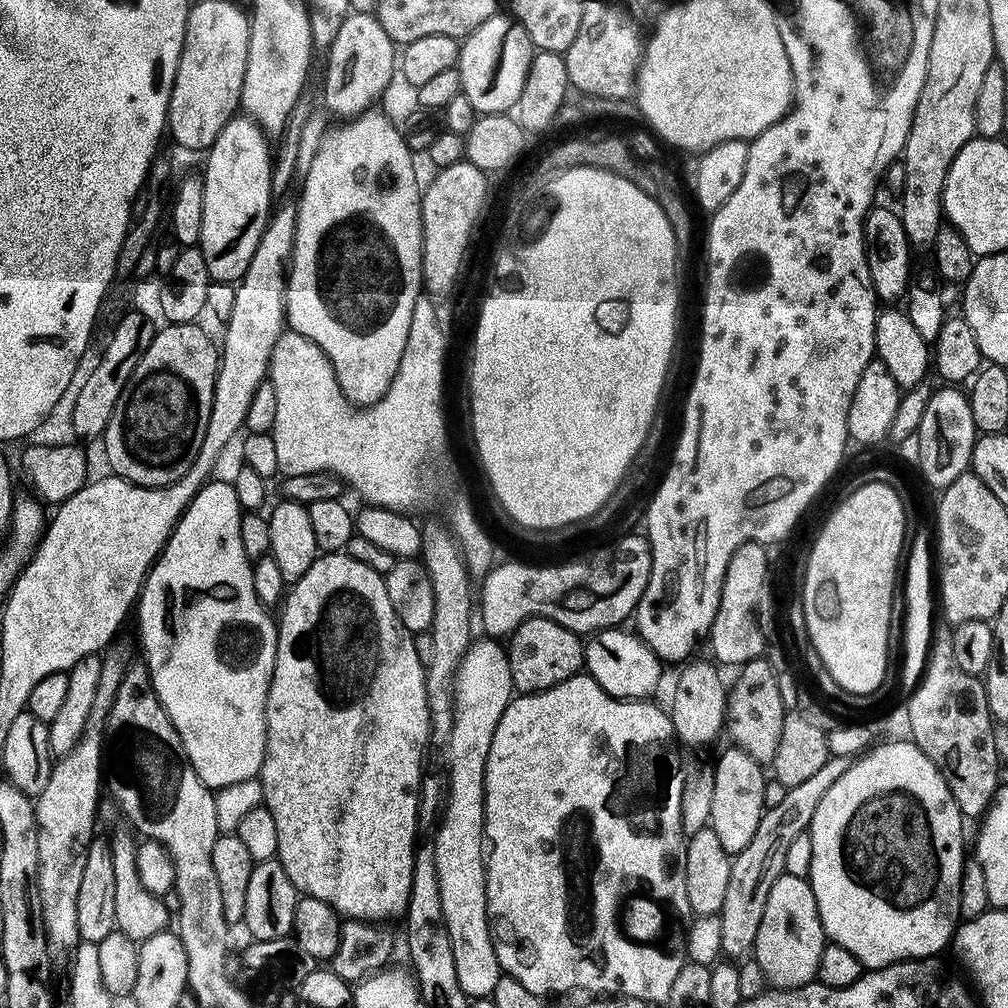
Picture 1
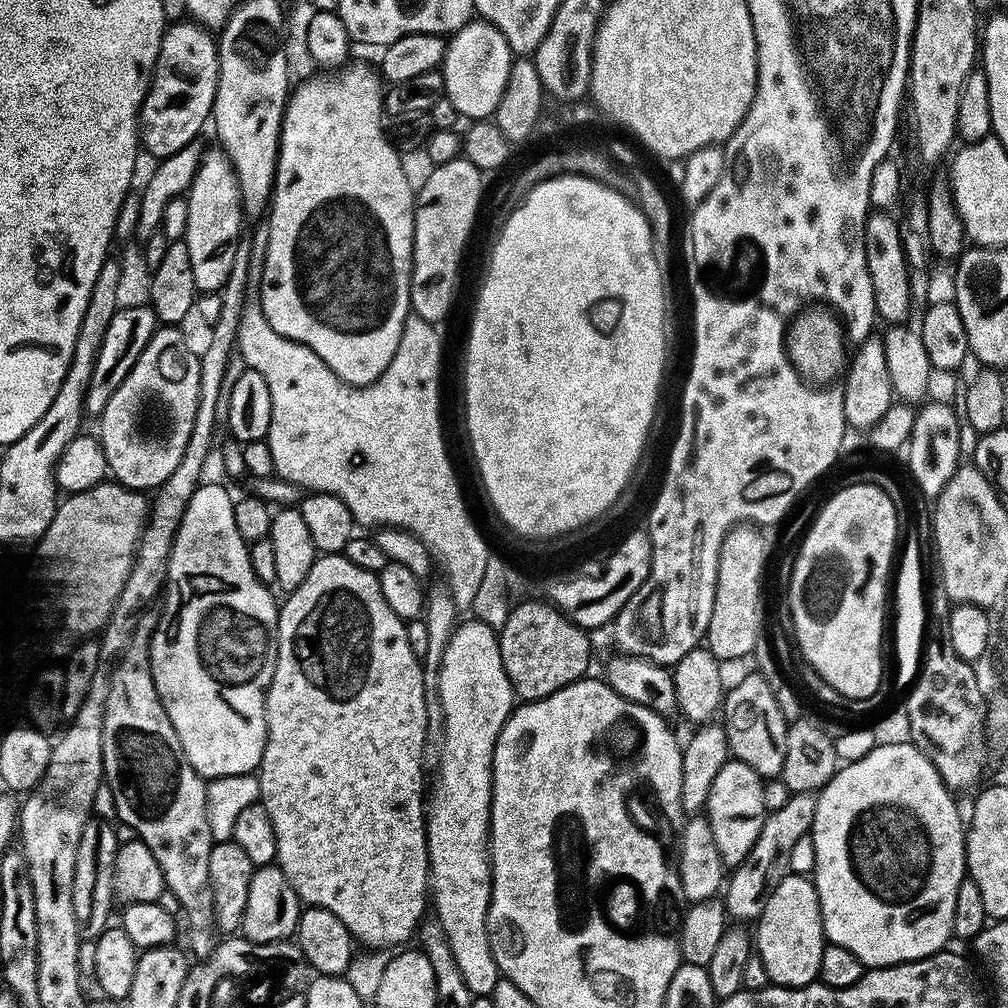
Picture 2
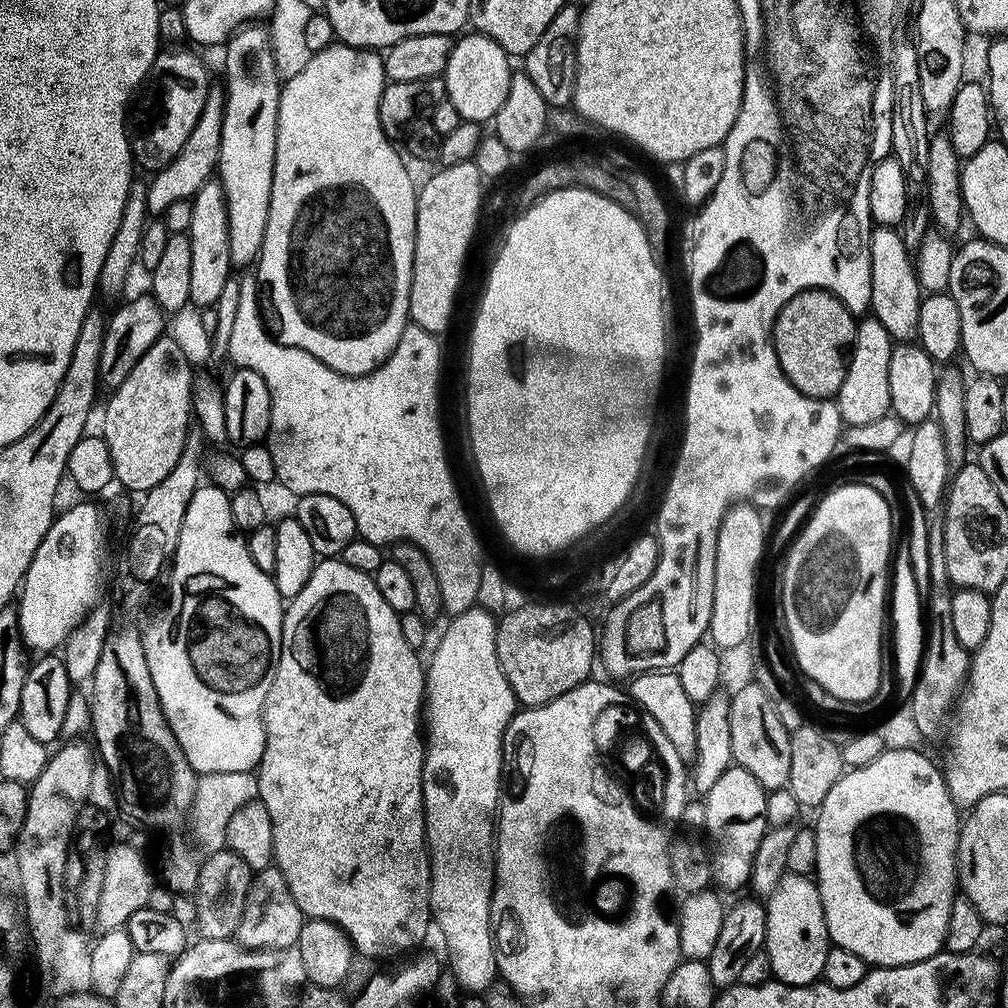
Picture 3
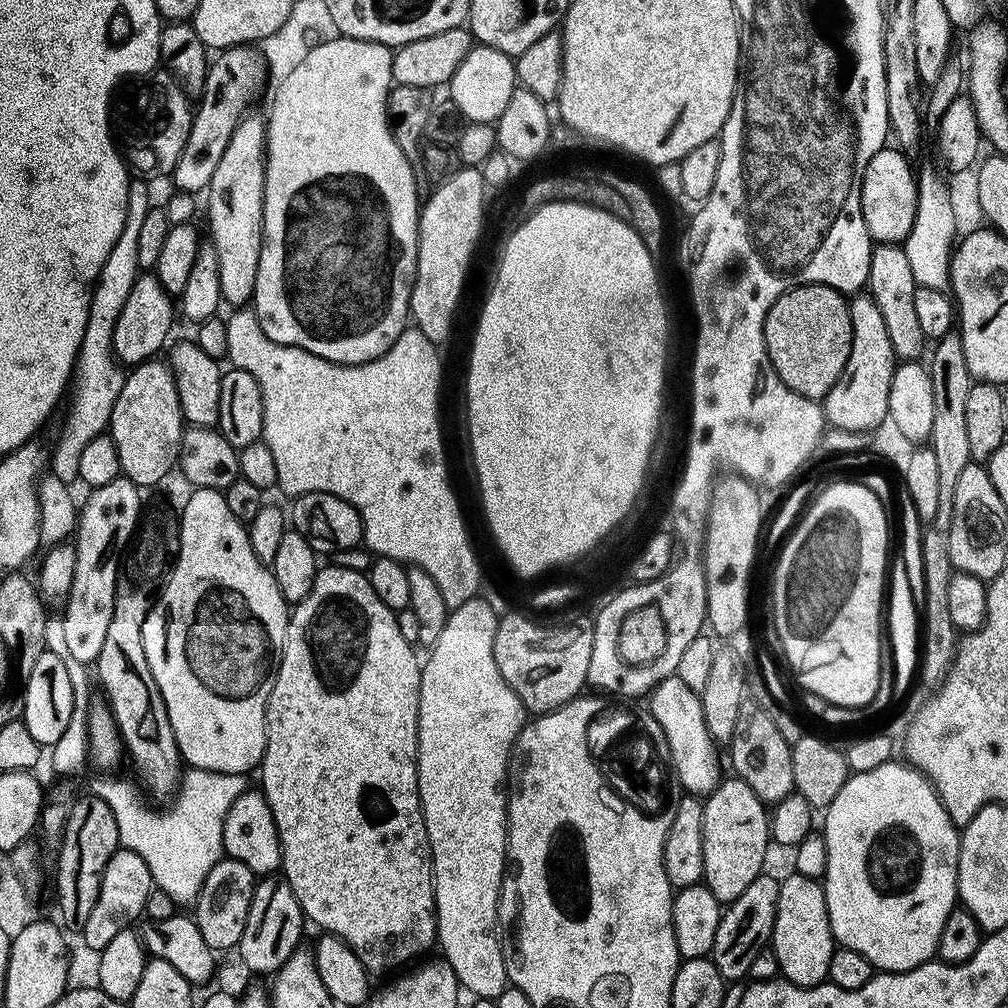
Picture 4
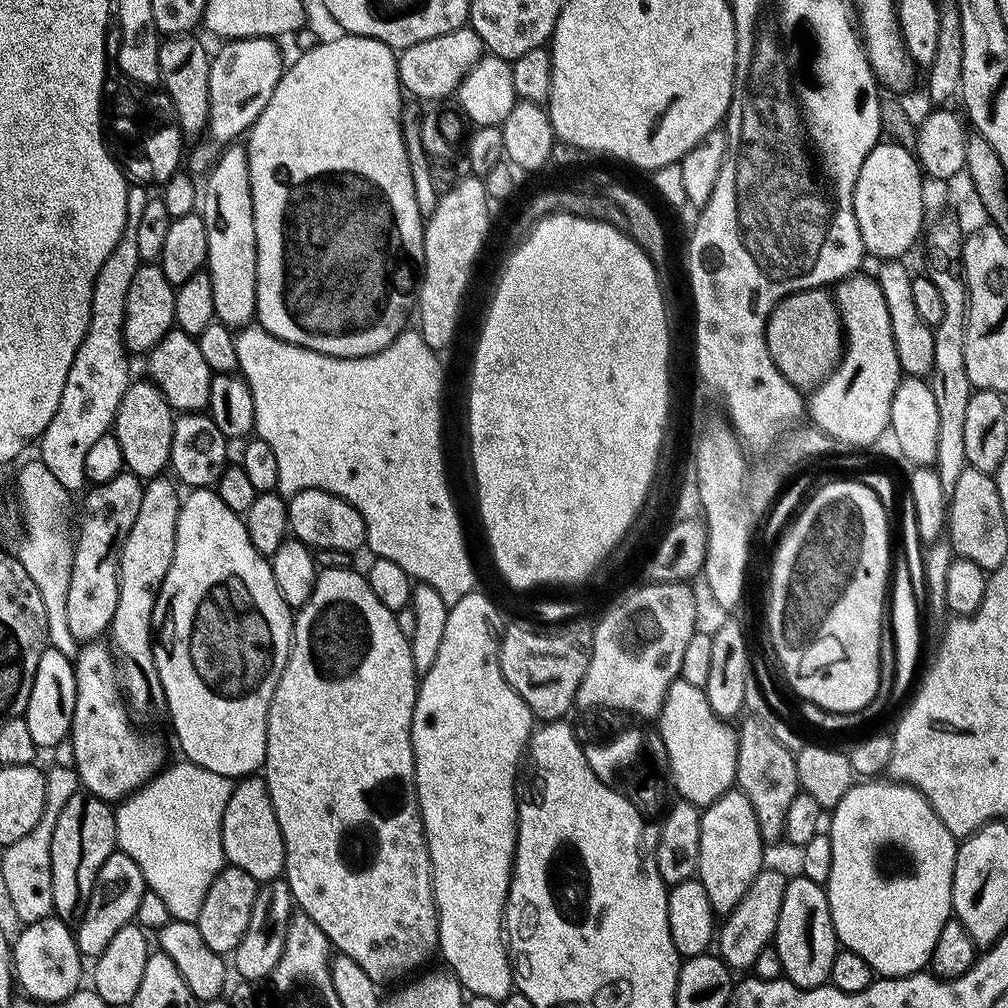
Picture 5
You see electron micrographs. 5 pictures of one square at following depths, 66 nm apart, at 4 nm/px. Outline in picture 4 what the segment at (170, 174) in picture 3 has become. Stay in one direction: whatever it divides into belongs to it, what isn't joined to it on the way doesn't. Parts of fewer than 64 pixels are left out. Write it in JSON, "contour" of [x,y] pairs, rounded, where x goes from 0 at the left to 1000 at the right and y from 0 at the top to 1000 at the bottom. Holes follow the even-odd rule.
{"contour":[[[234,45],[221,49],[215,56],[205,66],[205,75],[198,90],[198,103],[196,99],[191,112],[188,135],[171,172],[173,185],[178,189],[196,192],[205,188],[208,177],[215,169],[216,160],[223,152],[228,133],[245,112],[245,106],[261,89],[263,81],[266,81],[264,61],[255,47]]]}

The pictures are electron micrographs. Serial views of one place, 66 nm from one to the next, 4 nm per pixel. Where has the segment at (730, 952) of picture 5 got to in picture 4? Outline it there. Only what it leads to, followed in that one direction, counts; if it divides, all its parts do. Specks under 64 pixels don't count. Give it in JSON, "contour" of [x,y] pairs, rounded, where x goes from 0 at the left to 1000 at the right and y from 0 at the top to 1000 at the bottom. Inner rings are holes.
{"contour":[[[764,865],[754,866],[715,906],[704,951],[709,954],[719,973],[732,974],[739,971],[743,967],[748,950],[763,938],[771,911],[773,886],[773,872],[764,868]]]}

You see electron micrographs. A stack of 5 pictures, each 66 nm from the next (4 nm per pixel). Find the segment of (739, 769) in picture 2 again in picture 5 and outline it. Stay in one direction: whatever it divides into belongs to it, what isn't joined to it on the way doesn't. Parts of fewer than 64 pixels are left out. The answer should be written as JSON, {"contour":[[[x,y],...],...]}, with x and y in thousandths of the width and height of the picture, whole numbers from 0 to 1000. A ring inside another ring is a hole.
{"contour":[[[724,784],[713,790],[707,798],[701,799],[694,814],[696,835],[692,872],[696,879],[700,879],[700,891],[704,891],[706,904],[721,907],[728,904],[749,869],[759,860],[760,838],[752,823],[752,812],[748,812],[748,800],[744,800],[744,792],[740,792],[740,788],[733,784]]]}

